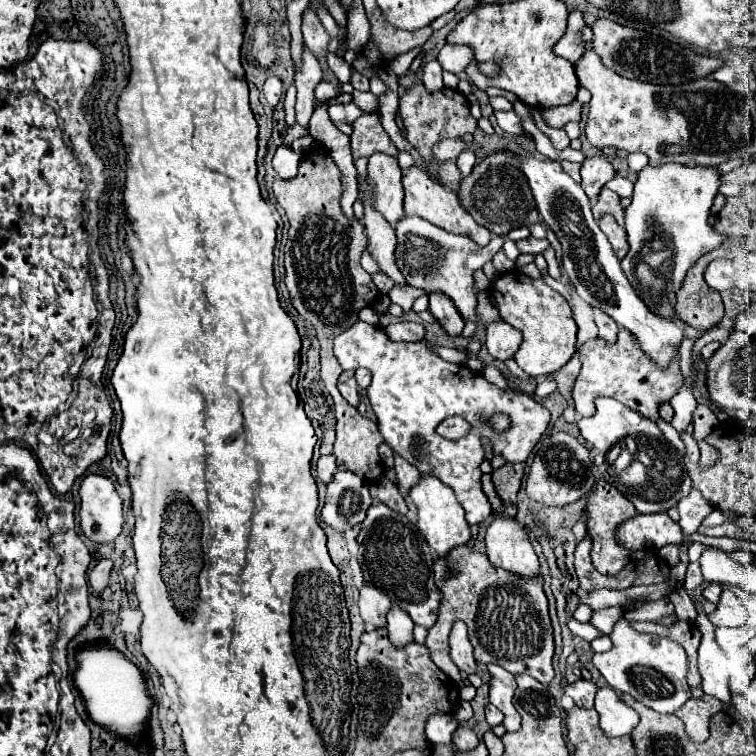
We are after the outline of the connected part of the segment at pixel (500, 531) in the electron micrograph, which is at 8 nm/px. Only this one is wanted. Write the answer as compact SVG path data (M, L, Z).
M493 518L485 536L487 558L495 568L503 568L519 578L541 578L539 560L529 542L527 530L517 520Z

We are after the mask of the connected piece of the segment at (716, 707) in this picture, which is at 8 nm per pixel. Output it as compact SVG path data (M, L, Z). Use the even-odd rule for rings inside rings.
M703 694L701 698L689 698L675 714L683 720L685 724L685 730L689 734L689 738L697 740L697 742L703 742L707 738L707 726L709 726L709 718L723 710L725 706L713 698L713 696L707 696Z

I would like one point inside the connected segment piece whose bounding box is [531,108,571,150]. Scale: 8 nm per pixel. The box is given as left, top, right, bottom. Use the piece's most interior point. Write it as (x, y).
(560, 140)

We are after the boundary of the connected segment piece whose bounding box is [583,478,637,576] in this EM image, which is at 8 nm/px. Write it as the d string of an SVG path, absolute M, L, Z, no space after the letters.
M603 478L595 484L595 490L589 494L587 502L585 502L585 516L587 516L587 532L589 532L589 538L593 542L593 548L591 548L591 560L593 560L593 566L601 572L601 574L607 574L607 576L615 576L627 562L629 562L629 552L625 552L625 548L621 548L615 540L615 528L627 520L627 518L633 518L637 514L637 510L633 510L631 502L617 490L613 488L609 482L605 482Z

